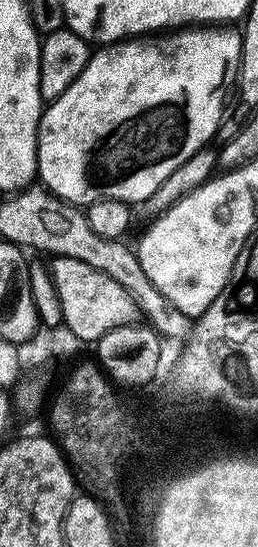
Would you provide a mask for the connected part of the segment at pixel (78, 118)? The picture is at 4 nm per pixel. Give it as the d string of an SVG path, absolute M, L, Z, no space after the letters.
M196 25L191 29L176 29L171 33L160 33L155 37L133 37L119 43L109 43L91 52L86 69L77 77L70 86L64 88L55 96L52 104L43 108L40 117L40 132L36 138L36 173L39 182L53 195L57 195L64 203L70 203L74 207L87 209L90 204L99 199L110 201L122 201L129 205L143 205L146 197L178 169L198 149L209 146L212 138L217 138L220 124L225 118L224 98L228 90L233 90L240 70L240 54L242 53L242 35L239 30L231 31L228 25Z

